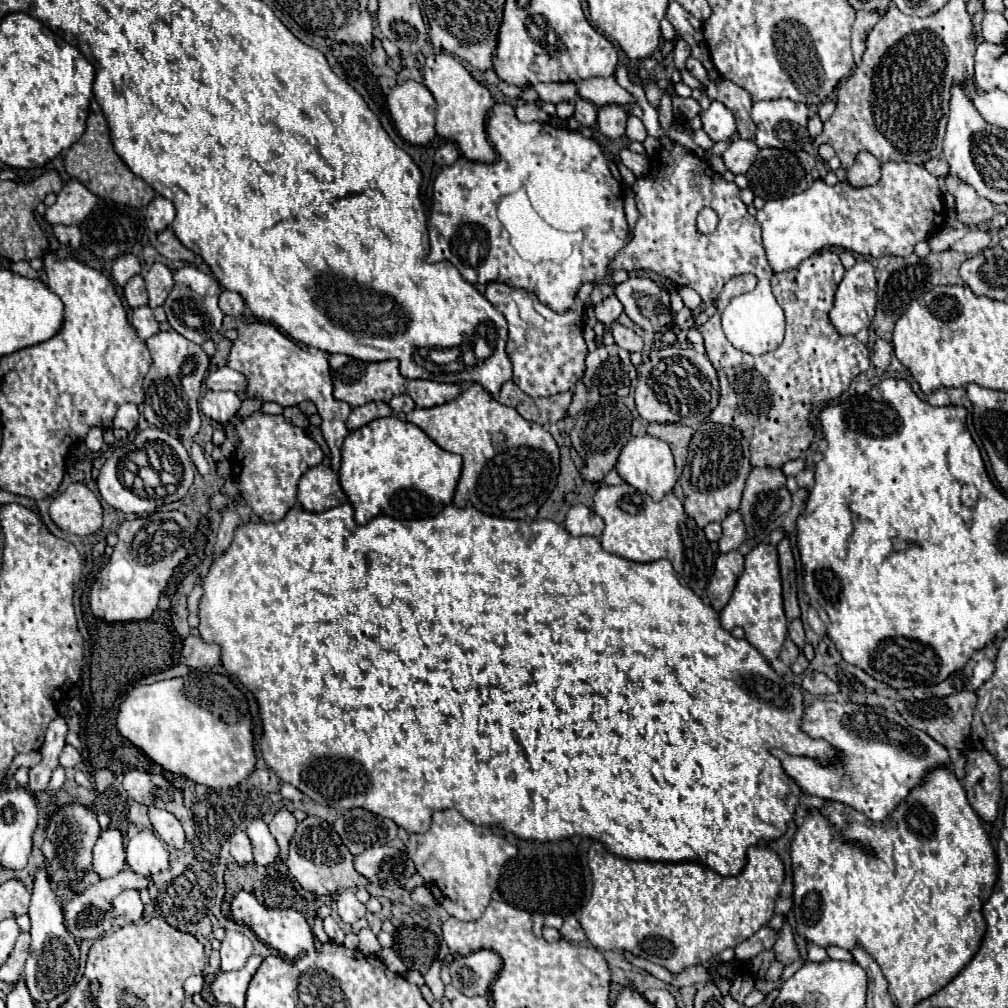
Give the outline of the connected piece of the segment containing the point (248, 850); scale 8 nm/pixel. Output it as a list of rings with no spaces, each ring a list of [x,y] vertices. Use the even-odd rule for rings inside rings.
[[[236,831],[230,839],[230,853],[232,857],[244,865],[244,863],[250,863],[254,861],[254,855],[252,855],[252,845],[250,845],[250,839],[246,835],[246,831]]]

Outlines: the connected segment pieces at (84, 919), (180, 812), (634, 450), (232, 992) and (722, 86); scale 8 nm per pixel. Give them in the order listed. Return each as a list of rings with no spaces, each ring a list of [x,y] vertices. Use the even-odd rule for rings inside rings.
[[[120,871],[116,877],[110,877],[110,879],[102,879],[100,883],[84,889],[82,893],[78,893],[72,901],[68,901],[66,909],[64,909],[64,923],[66,923],[66,929],[76,937],[76,939],[90,939],[90,941],[96,941],[100,939],[110,927],[112,927],[112,919],[114,919],[114,911],[112,911],[112,905],[110,901],[120,895],[122,891],[126,889],[148,889],[152,885],[152,879],[146,877],[146,875],[138,875],[138,873],[132,873],[132,871]]]
[[[128,771],[122,781],[126,793],[136,803],[142,803],[146,807],[154,805],[158,809],[170,811],[176,815],[182,823],[188,819],[188,809],[184,807],[182,791],[178,791],[166,777],[146,773],[146,771]]]
[[[650,435],[634,437],[634,439],[630,439],[626,443],[626,447],[620,451],[616,471],[620,473],[620,477],[628,485],[636,487],[640,493],[648,493],[654,501],[660,501],[664,495],[668,495],[674,489],[676,481],[678,481],[672,451],[670,451],[668,443],[664,443],[664,441],[656,439],[656,437],[650,437]]]
[[[252,955],[242,969],[230,971],[230,973],[220,973],[212,983],[212,993],[214,993],[216,1001],[224,1003],[224,1005],[232,1005],[232,1007],[244,1007],[248,983],[250,983],[252,975],[256,973],[256,969],[260,967],[260,963],[262,963],[262,957]]]
[[[718,79],[714,83],[710,83],[710,87],[706,89],[708,97],[712,101],[720,101],[724,103],[736,117],[736,125],[738,125],[738,135],[742,139],[754,139],[754,131],[756,125],[750,117],[750,109],[752,109],[752,99],[750,93],[744,91],[742,87],[738,87],[736,83],[728,81],[728,79]]]

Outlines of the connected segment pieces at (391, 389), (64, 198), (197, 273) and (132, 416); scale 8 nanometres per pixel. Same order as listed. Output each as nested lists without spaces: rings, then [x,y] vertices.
[[[332,355],[328,357],[330,361],[330,373],[332,373],[332,383],[334,383],[334,397],[340,401],[346,401],[352,407],[366,405],[370,401],[384,401],[388,403],[392,397],[402,395],[406,391],[406,377],[400,375],[398,371],[398,361],[378,361],[378,363],[364,363],[348,355]]]
[[[72,179],[58,193],[56,203],[46,209],[46,221],[50,225],[80,225],[96,205],[98,197]]]
[[[186,265],[186,267],[174,271],[174,289],[170,291],[168,299],[162,305],[166,311],[168,323],[172,325],[174,331],[184,335],[192,343],[202,345],[208,339],[218,343],[222,339],[220,327],[222,327],[222,317],[224,317],[224,313],[218,307],[220,293],[222,293],[220,283],[216,279],[208,277],[206,273],[202,273],[200,269],[196,269],[194,265]]]
[[[124,403],[120,409],[118,409],[118,413],[116,413],[116,417],[114,417],[114,427],[116,429],[136,429],[136,425],[138,425],[138,407],[134,405],[134,403]]]

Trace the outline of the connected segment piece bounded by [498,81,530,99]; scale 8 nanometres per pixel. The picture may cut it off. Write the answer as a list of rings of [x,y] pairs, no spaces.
[[[504,81],[498,83],[498,89],[500,89],[506,97],[512,97],[512,99],[520,97],[528,87],[530,87],[530,85],[522,85],[522,87],[518,87],[518,85],[508,85],[508,83],[504,83]]]

